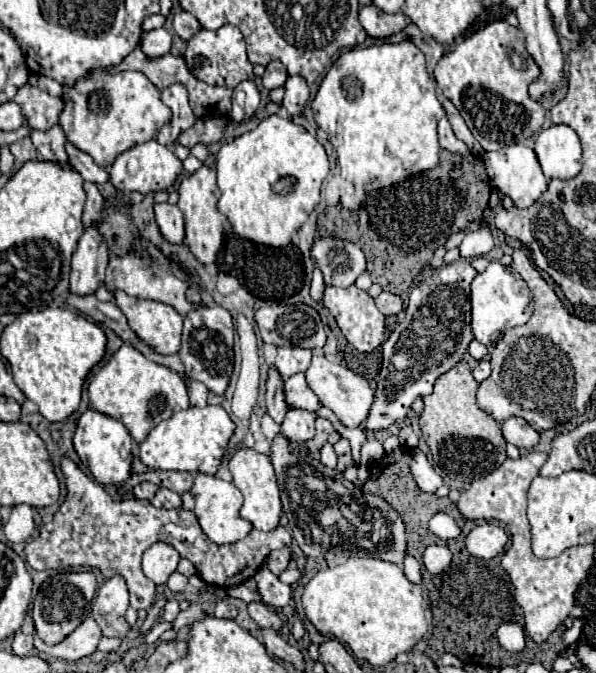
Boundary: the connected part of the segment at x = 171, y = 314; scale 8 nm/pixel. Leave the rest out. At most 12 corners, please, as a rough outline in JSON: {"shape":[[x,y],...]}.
{"shape":[[115,292],[131,330],[159,354],[181,346],[169,304]]}

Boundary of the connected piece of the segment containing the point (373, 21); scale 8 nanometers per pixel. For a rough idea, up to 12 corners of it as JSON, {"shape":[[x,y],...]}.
{"shape":[[371,4],[359,10],[369,36],[387,38],[407,26],[403,12],[387,14]]}

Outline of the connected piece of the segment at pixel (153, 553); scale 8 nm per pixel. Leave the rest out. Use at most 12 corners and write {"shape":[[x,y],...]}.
{"shape":[[157,542],[143,554],[143,574],[165,584],[175,572],[177,550]]}

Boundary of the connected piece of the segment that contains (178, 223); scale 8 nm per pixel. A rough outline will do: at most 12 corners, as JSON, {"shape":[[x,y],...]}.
{"shape":[[155,204],[155,218],[163,238],[181,244],[183,214],[173,204]]}

